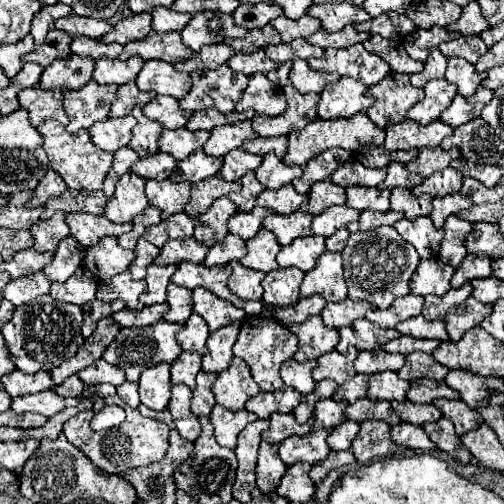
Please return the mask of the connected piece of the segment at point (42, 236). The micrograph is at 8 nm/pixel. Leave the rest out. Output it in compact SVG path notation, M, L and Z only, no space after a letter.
M56 212L50 220L38 220L36 224L32 224L30 232L34 236L34 248L38 252L54 252L60 240L70 234L64 220L66 220L66 214Z

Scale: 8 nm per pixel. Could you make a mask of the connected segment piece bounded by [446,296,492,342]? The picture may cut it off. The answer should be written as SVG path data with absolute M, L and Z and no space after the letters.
M468 298L464 306L456 306L448 310L446 314L446 330L452 342L458 342L464 332L468 332L474 326L480 326L480 322L492 314L492 306L484 306L482 302L476 302L476 298Z

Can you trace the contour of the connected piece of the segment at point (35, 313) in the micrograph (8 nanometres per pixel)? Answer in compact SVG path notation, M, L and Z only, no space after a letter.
M46 294L16 308L12 320L4 324L2 336L12 352L12 362L18 366L18 370L50 372L52 368L60 366L64 360L72 358L78 352L78 348L84 344L80 326L82 326L80 306L54 300L50 294Z

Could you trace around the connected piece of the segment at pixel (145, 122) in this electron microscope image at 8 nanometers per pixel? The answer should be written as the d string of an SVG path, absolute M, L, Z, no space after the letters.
M134 108L132 114L136 116L138 124L132 130L132 140L130 140L130 148L138 152L140 158L156 154L158 152L158 138L162 134L162 124L158 124L156 120L150 120L142 114L142 108Z

